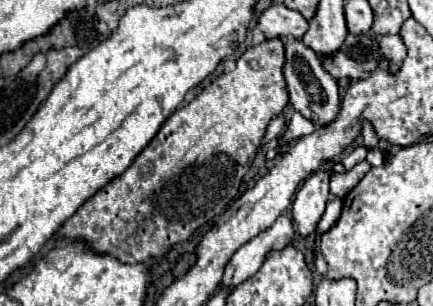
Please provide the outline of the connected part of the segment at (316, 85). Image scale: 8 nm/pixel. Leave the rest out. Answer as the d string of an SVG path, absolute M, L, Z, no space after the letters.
M285 38L285 82L289 90L289 102L297 112L301 112L305 118L313 120L317 126L323 126L323 122L331 122L335 114L339 112L339 90L337 90L337 80L331 78L325 70L323 64L319 62L319 56L305 46L301 40L295 38Z

